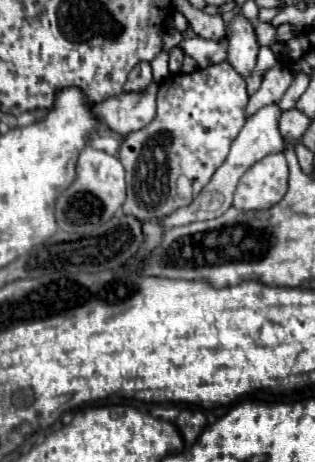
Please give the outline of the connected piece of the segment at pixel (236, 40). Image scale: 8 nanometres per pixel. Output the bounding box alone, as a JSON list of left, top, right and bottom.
[226,16,258,78]

